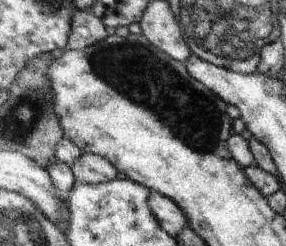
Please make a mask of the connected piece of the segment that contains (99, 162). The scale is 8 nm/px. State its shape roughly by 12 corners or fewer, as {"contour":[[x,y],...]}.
{"contour":[[82,153],[72,165],[76,179],[101,184],[119,170],[97,153]]}

